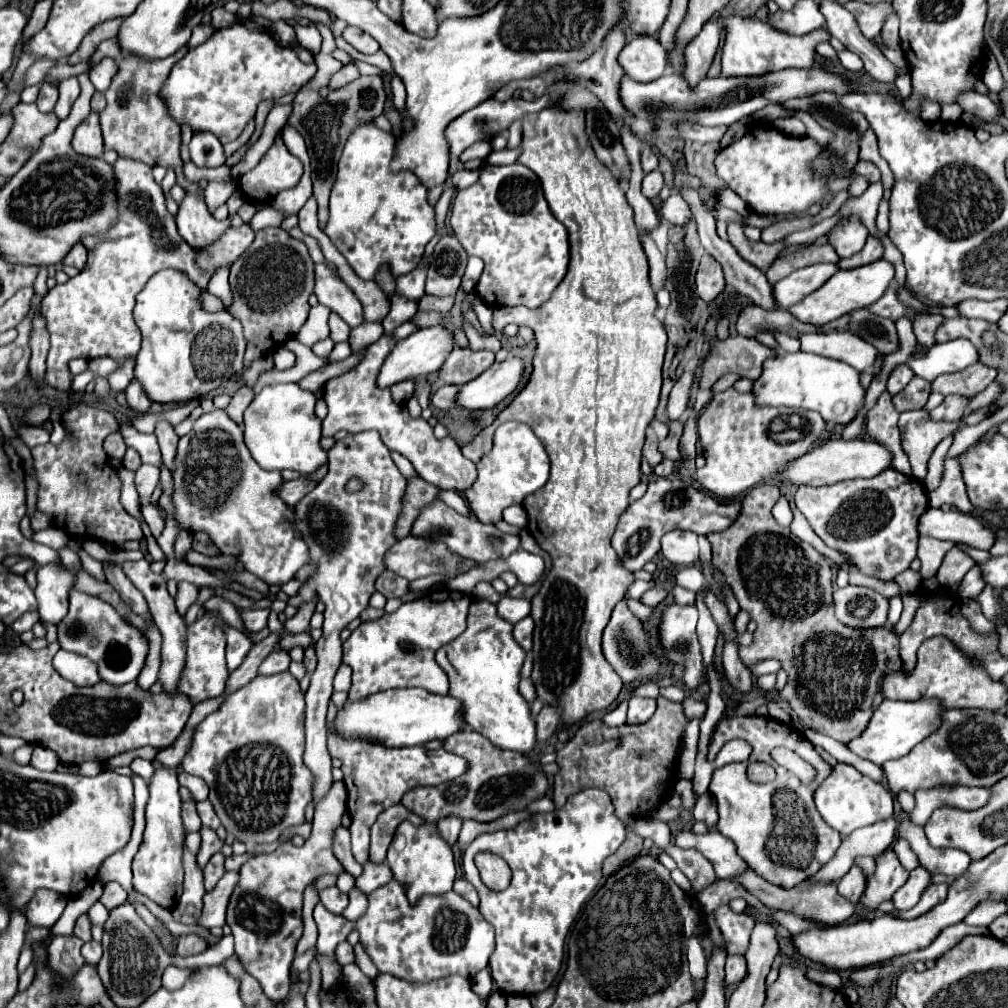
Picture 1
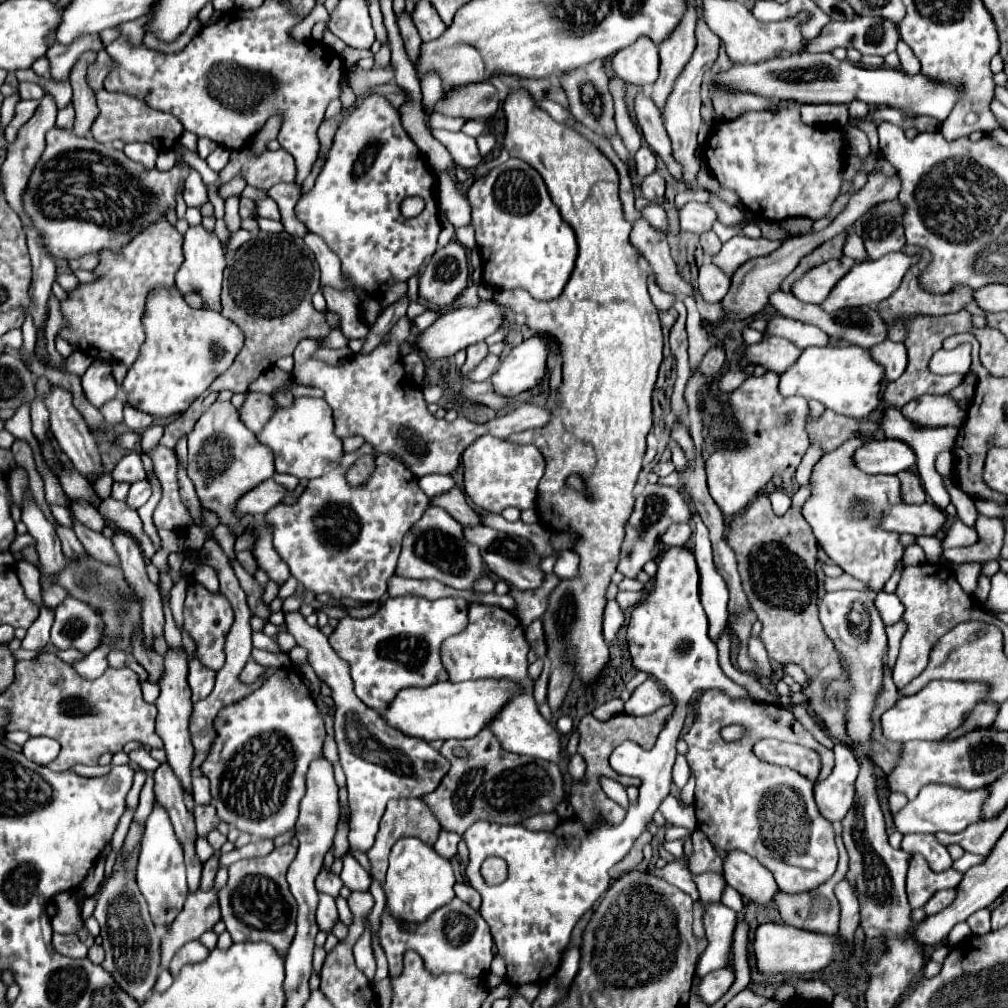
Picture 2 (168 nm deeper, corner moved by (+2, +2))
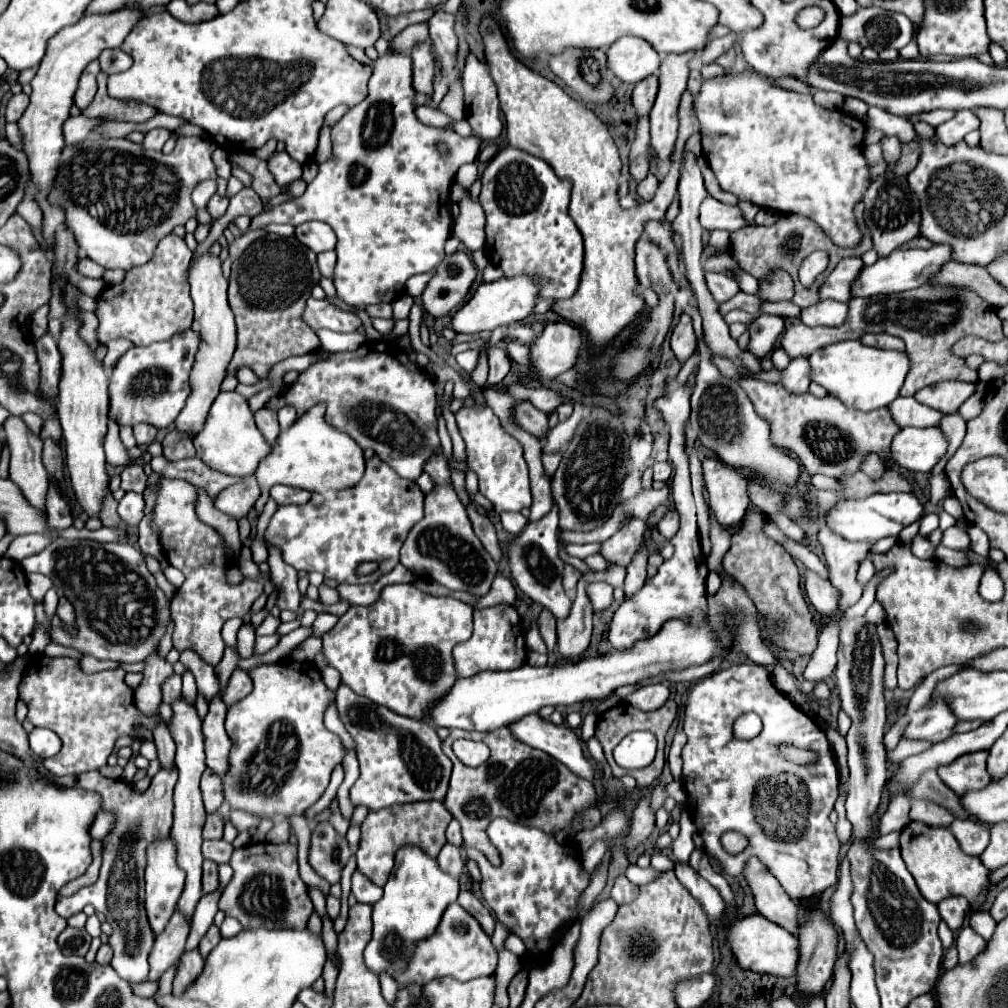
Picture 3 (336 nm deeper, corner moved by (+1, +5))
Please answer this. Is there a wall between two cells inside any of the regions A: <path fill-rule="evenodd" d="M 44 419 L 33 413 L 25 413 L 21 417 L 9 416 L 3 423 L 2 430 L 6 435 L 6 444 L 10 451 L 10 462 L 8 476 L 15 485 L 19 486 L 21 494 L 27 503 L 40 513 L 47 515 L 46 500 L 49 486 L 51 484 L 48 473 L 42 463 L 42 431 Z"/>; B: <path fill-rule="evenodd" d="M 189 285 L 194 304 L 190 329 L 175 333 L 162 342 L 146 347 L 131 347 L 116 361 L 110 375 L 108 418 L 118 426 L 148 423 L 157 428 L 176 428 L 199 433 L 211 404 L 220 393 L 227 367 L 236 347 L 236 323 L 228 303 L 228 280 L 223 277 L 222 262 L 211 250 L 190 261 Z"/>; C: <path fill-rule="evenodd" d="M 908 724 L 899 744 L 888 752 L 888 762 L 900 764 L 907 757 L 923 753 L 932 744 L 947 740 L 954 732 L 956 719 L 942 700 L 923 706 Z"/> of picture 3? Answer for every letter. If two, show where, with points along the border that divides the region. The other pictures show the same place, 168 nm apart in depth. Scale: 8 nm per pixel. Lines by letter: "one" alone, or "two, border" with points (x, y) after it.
A: two, border (21, 417), (25, 426), (33, 434), (39, 436)
B: two, border (191, 328), (199, 334), (199, 345), (189, 375), (190, 392), (174, 419), (173, 426)
C: two, border (902, 738), (926, 739), (931, 744)

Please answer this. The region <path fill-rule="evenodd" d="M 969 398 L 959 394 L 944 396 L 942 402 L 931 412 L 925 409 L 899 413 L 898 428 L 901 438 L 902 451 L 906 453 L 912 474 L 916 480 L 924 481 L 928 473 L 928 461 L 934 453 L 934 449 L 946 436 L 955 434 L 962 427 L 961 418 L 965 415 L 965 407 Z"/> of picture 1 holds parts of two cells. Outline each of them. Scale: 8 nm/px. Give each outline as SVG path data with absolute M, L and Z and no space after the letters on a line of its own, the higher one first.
M959 394L946 395L944 396L944 402L934 408L934 410L931 410L929 415L935 421L961 421L961 418L965 415L965 407L969 402L968 400L969 398Z
M925 409L899 413L901 447L908 458L911 476L924 481L928 473L928 461L936 446L961 427L961 421L935 421Z

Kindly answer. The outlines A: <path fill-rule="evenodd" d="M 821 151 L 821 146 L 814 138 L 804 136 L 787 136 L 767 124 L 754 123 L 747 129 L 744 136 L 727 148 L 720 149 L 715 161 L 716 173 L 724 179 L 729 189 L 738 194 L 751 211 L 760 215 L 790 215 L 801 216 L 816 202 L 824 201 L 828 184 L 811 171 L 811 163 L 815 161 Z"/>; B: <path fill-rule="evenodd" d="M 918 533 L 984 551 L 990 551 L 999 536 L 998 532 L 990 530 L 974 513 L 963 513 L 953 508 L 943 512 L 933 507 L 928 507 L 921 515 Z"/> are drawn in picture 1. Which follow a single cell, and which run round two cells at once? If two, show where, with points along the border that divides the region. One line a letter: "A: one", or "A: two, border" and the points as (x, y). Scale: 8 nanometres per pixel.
A: one
B: one

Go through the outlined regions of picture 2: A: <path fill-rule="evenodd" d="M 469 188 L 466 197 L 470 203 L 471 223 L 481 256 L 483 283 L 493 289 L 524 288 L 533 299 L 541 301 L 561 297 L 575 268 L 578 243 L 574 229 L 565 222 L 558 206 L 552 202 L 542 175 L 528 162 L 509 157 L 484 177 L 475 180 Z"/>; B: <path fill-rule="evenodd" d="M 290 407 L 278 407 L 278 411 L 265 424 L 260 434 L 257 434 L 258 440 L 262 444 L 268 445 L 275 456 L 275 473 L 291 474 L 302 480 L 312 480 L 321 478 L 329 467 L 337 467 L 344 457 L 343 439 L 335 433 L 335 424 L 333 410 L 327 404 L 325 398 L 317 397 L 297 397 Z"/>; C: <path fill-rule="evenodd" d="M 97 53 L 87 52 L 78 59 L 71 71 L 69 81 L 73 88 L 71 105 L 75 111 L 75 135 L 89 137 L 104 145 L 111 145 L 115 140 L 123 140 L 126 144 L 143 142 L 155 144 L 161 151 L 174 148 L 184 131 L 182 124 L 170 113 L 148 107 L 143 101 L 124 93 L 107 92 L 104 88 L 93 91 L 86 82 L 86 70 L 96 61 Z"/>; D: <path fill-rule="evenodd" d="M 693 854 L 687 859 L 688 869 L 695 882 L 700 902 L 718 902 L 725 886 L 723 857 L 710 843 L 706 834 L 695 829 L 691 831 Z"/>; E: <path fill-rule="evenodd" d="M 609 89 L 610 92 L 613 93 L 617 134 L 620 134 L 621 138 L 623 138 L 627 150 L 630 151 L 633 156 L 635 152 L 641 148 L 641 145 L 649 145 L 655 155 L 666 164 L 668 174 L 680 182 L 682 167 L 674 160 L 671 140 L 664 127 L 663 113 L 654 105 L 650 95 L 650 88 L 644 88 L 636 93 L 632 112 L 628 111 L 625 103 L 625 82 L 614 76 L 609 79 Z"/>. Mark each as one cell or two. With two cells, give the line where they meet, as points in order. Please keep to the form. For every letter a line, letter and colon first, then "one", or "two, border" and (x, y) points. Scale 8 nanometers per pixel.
A: one
B: one
C: two, border (95, 91), (94, 95), (98, 113), (89, 127), (88, 133), (90, 135)
D: two, border (691, 874), (703, 871), (716, 871), (721, 874)
E: two, border (632, 112), (633, 121), (644, 143)

